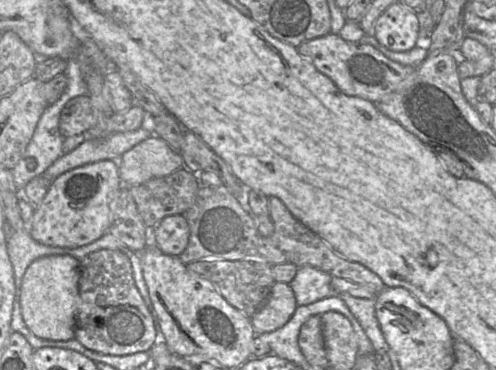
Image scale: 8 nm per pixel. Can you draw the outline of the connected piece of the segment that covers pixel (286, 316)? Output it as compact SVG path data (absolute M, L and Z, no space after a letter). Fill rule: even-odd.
M275 282L265 303L251 317L256 335L273 332L283 327L290 320L297 306L290 285Z

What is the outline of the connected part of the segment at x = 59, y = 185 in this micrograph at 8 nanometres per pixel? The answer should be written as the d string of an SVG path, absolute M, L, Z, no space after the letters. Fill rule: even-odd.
M102 160L72 169L53 180L26 228L35 241L45 246L86 246L108 232L110 203L122 185L115 160Z

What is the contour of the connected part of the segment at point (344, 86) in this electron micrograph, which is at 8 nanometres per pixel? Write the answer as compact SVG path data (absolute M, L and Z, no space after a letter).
M333 33L310 39L296 48L318 71L329 77L341 92L373 103L395 90L399 83L418 67L402 65L389 59L370 44L346 41L339 34Z

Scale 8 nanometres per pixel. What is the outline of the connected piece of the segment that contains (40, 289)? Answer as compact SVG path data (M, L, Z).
M69 255L41 257L28 266L20 289L21 314L26 327L36 337L48 341L74 338L79 275L79 260Z

